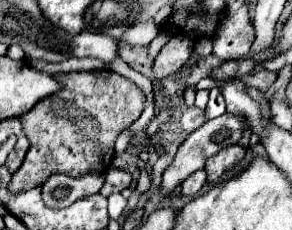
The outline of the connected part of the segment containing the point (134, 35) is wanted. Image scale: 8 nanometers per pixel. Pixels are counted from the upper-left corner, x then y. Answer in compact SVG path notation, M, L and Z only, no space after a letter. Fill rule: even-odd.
M146 21L146 23L134 23L124 35L122 41L130 43L130 45L148 45L156 35L158 35L160 27L154 21Z

